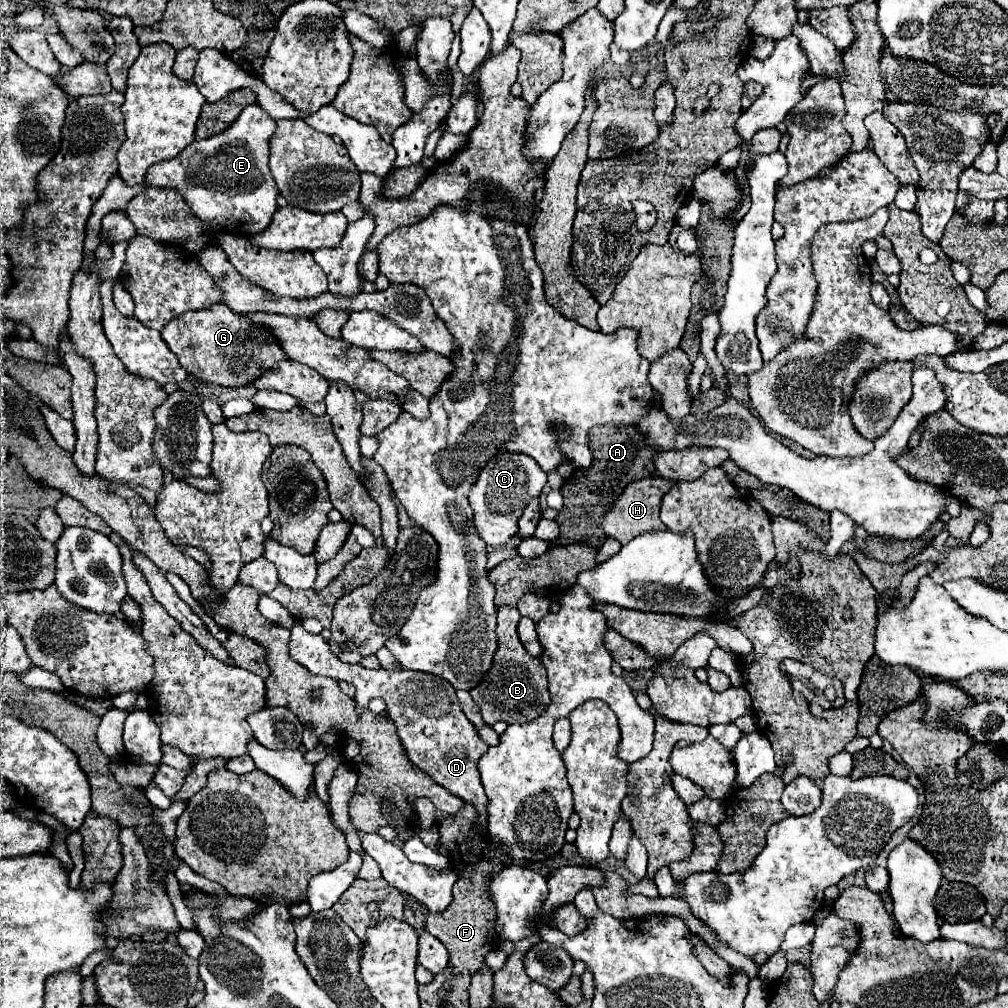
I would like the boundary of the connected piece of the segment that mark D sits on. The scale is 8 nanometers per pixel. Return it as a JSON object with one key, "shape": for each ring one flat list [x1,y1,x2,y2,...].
{"shape":[[296,621,290,631,289,653,297,663,301,663,313,675,343,679,355,685,357,709,367,709,373,697,383,699,387,705,387,715,397,727,397,735,405,747,409,761,417,769,427,773,437,785,445,787,455,797,463,799,465,803,471,803,477,809,477,821,475,821,477,827,471,829,471,833,467,833,465,839,467,849,471,849,471,845,475,845,475,835,487,833,487,797,479,779,477,761,489,749,489,745,479,739,475,727,471,725,471,721,467,721,465,713,459,709,459,699,455,695,455,689,441,677,435,677,431,673,387,671,387,669,373,671,361,665,343,663,329,651,327,641,320,634,307,633,300,621,299,623]]}

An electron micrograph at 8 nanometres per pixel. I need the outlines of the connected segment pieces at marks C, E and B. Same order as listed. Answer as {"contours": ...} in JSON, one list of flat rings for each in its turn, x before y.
{"contours":[[[499,453,481,469,475,487,469,493,469,505,475,513,475,527,487,545,505,545,519,531,519,517,533,497,537,497,547,483,547,473,523,453]],[[253,101,223,133,193,141,183,153,179,153,179,157,151,165,145,173,143,185,179,191,191,213,203,219,207,227,239,235,261,233,271,225,271,215,277,211,279,195,267,165,269,139,273,133,275,119]],[[503,605,497,609,497,637,499,649,495,653,493,669,485,675,483,683,471,689,471,697,481,707,483,721,493,725,495,721,505,723,527,723,533,717,539,717,543,709,549,705,549,691,547,691,547,673,537,657,531,657,517,637,517,623,521,615,515,607]]]}

